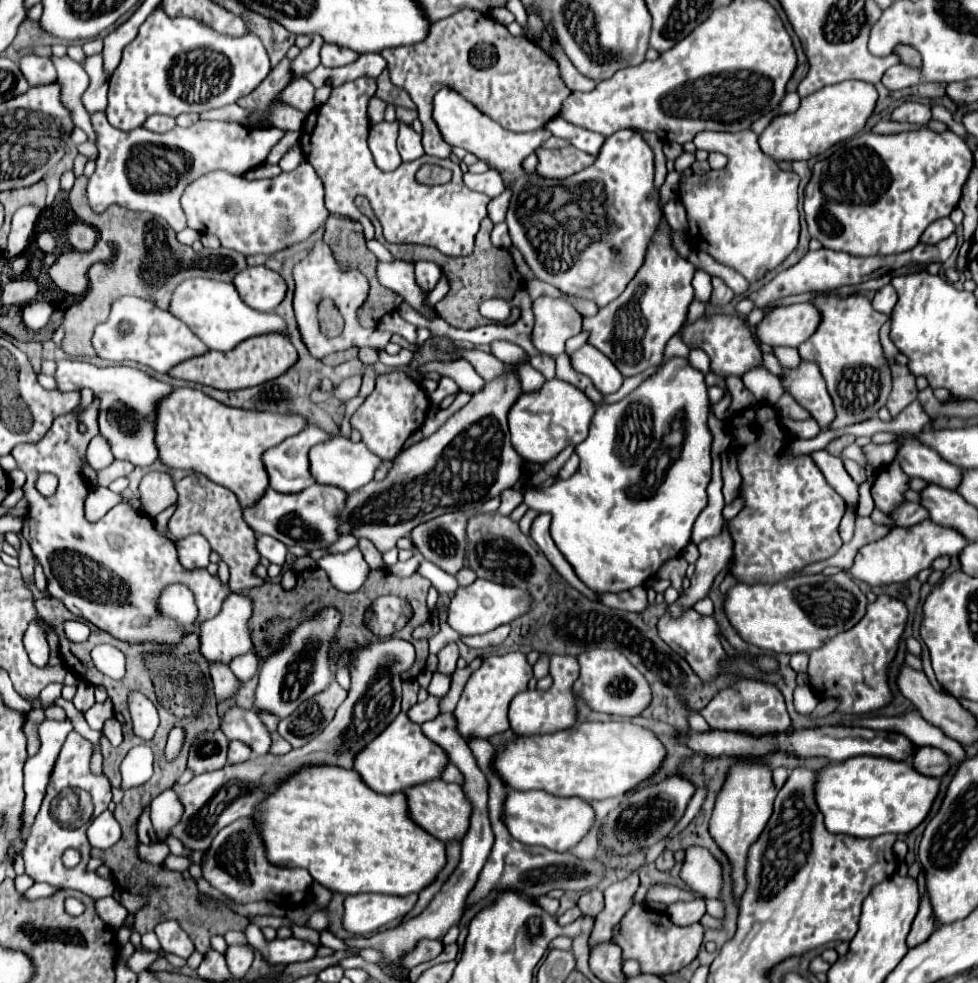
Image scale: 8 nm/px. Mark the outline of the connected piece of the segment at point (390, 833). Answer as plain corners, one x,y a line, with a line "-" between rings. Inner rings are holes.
314,765
314,769
302,769
302,773
298,773
298,777
290,777
290,781
286,781
286,785
282,785
282,789
278,789
278,793
270,793
270,797
266,797
266,801
262,801
262,805
258,805
258,809
254,809
252,817
258,819
258,833
262,833
266,859
272,865
290,867
290,869
302,867
312,875
312,879
316,883
320,883
322,887
326,887
330,891
344,893
344,895
354,895
354,893
386,893
386,895
420,893
426,885
430,885
430,881
436,879
440,869
446,865
446,847
444,847
444,843
438,841
436,837
432,837
430,833
426,833
424,829
420,829
408,817
406,795
404,793
390,793
390,795
376,793
368,785
364,785
364,781
360,779
360,775
354,769
334,769
334,765

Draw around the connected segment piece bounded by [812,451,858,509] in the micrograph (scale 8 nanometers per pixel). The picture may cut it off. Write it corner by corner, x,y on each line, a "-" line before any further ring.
816,451
812,453
812,459
816,461
816,465
820,467
820,471
824,473
826,481
840,493
840,497
846,501
848,507
858,505
858,485
854,483
854,479
846,473
842,459
830,455
828,451

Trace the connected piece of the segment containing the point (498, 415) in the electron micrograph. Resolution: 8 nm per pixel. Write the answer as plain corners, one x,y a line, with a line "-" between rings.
516,371
502,375
490,382
486,382
482,391
472,395
468,405
464,405
460,411
456,411
442,427
442,435
432,433
418,445
404,449
402,453
396,455
392,461
392,467
388,469
388,475
384,481
376,483
372,481
370,485
362,487
358,493
352,493
346,497
346,507
342,509
338,533
348,535
352,533
356,539
368,539
374,543
374,547
380,553
386,553
396,547
396,541
406,537
416,525
426,523
438,515
450,513
450,511
464,511
464,513
474,513
480,505
484,505
488,499
498,497
504,489
514,487
514,483
522,475
522,457
514,451
510,443
510,431
508,431
508,421
506,415
518,395
522,393
520,381

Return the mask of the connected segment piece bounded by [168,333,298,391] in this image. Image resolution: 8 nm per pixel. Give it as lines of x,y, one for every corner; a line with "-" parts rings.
266,333
262,337
250,337
242,341
242,345
236,345
228,353
218,353
218,351
206,351
202,357
192,357
190,361
182,361
182,365
176,365
170,369
170,377
208,385
214,389
222,391
234,391
234,389
246,389
260,385
264,381
280,377
290,365
296,363
296,349
288,341
284,333

